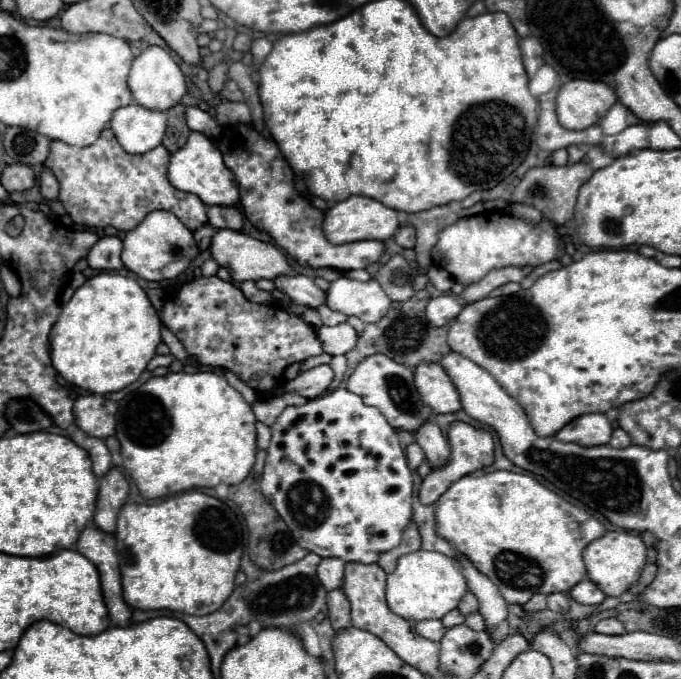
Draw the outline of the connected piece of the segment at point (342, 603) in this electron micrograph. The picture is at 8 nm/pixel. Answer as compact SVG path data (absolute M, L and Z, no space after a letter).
M329 590L327 592L327 606L329 606L329 618L331 626L335 630L343 630L351 626L351 616L349 616L349 600L345 598L343 590Z

